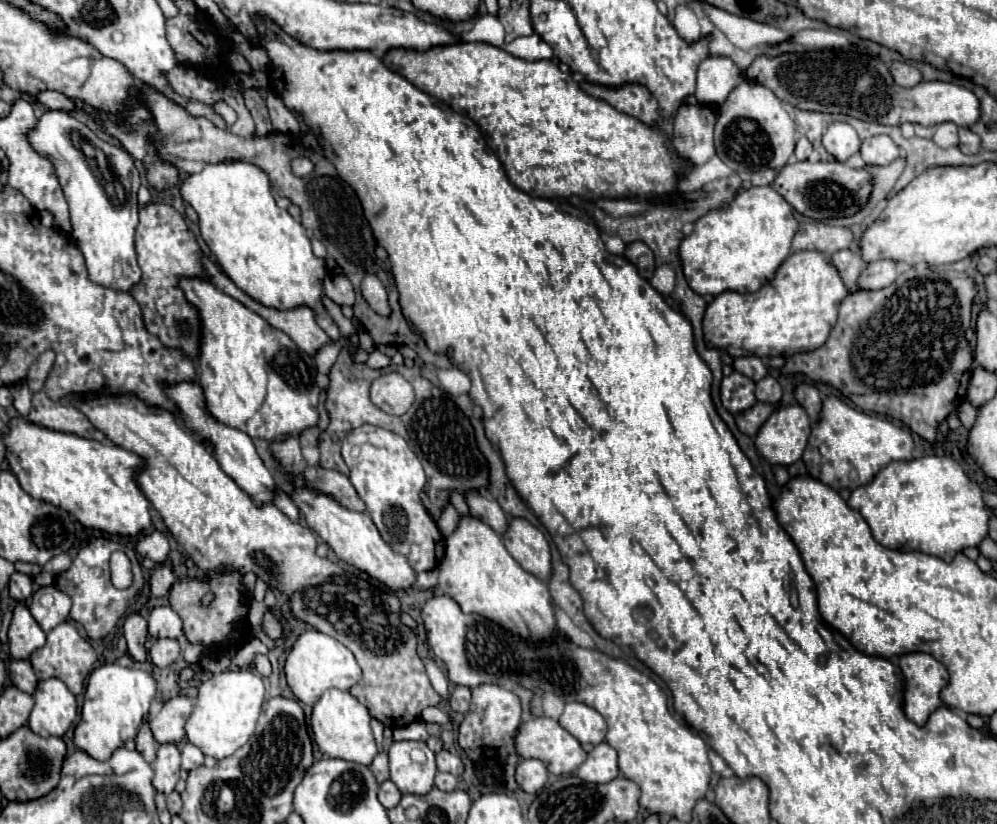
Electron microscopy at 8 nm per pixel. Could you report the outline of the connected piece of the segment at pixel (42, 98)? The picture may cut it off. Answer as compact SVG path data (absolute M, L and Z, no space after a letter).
M46 90L46 92L40 92L36 98L38 98L38 102L42 102L50 110L64 110L64 112L74 112L76 110L76 104L62 92Z

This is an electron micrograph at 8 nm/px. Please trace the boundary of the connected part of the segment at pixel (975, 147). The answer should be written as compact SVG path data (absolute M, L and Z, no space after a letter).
M960 128L958 130L958 148L964 154L976 154L980 152L980 138L970 130L970 128Z

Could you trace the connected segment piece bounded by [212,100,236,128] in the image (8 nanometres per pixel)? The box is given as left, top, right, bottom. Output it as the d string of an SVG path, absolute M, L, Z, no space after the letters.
M220 100L220 102L214 102L212 108L214 108L214 112L216 112L224 122L226 122L228 128L236 122L236 112L234 112L226 102L222 102L222 100Z

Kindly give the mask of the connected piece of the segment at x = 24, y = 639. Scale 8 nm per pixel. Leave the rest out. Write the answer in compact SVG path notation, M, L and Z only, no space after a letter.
M16 604L16 608L12 610L12 622L8 628L8 646L10 646L12 658L24 660L44 644L46 644L46 634L32 618L28 606Z

